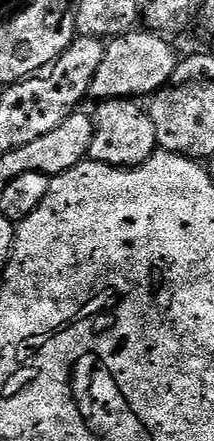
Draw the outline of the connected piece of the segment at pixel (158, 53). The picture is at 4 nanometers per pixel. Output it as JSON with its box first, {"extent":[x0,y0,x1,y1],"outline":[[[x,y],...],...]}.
{"extent":[87,30,177,102],"outline":[[[132,30],[123,36],[116,36],[105,47],[105,58],[87,91],[88,97],[95,102],[105,100],[125,100],[128,98],[150,97],[164,88],[175,73],[177,55],[166,35],[150,30]]]}

